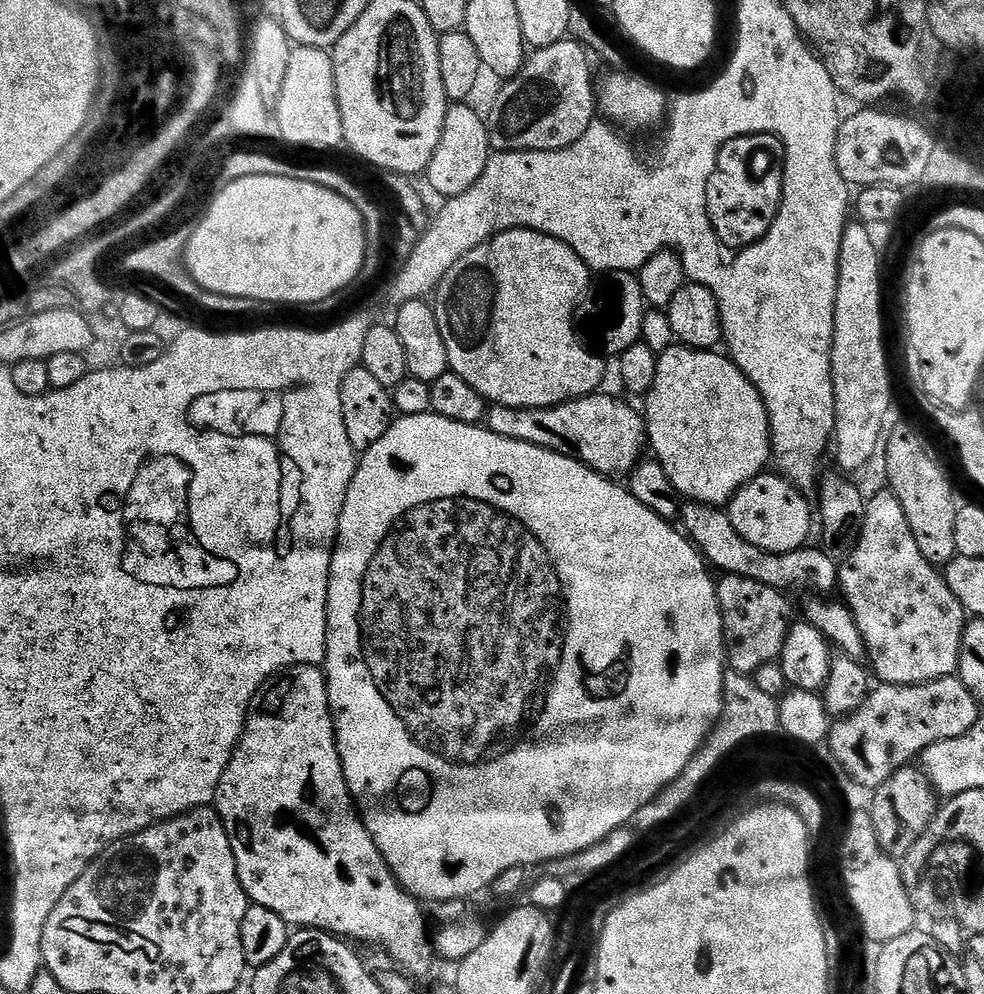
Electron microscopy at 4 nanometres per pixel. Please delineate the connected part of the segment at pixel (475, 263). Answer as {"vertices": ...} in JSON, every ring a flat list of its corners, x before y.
{"vertices":[[515,228,512,232,504,232,500,236,492,237,482,246,470,250,470,254,461,256,458,263,448,271,446,278,442,278,440,287,434,293,438,328,449,355,449,369,459,374,466,382,470,382,470,386,474,386,474,390,478,390,478,394,482,394,489,405,501,404,507,408,553,408,568,400,577,400,583,396,593,395,599,389,596,387,604,380,606,360,605,357,593,352,576,335,574,319,576,306,580,303,584,293,588,291,589,283,590,269,588,265,582,262,582,258,578,258,578,254,574,254,574,250,570,250,570,246,566,246,566,242,562,242,558,238,550,238,546,234,535,232,529,228]]}

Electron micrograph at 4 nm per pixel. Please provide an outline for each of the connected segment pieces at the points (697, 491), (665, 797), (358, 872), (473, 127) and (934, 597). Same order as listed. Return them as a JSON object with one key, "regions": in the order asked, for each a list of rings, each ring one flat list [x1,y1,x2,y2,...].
{"regions":[[[673,346,658,356,658,374,654,374,654,386,643,401,642,415,648,428,646,437,651,455,660,463,662,470,674,482,685,501,727,505,736,491,746,482,761,475,773,459,772,431,768,425,768,411,758,390,738,370,727,355,716,350]],[[729,671,724,677,724,713,715,728,712,729,707,740,700,745,700,749,694,754,694,758,682,770,682,774,669,788,664,788,642,810,638,810,636,817,643,828,655,824,657,820,663,820,671,816,672,812,679,808,692,794,692,789,697,781,703,780,705,773,721,767,725,763,724,756,728,756,739,744,747,745,756,732,769,732,775,737,779,730,780,705,777,697,765,694,758,690,755,679,751,676,743,676,737,672]],[[300,664,296,668,287,669,273,676,260,687,248,711,248,721,244,724,244,737,236,747,235,754,232,755,230,766,224,772,214,804,219,811,220,819,224,821,224,829,230,838,230,846,234,850,234,862,240,885,251,903,266,906,266,910,274,910,274,914,278,914,289,926,295,926,297,929,317,928,320,932,331,932,333,936,347,938,352,942,361,940,364,944,377,944,378,947,385,948,401,964,399,967,412,978,426,975,431,970,432,963,437,963,438,956,430,939,430,924,428,928,427,922,424,921,424,912,420,909,423,908,421,901,410,895,405,888,400,887,400,881,396,879,386,858,378,850,374,838,370,836,370,830,366,830,364,819,360,817,356,801,352,799,348,789,344,767,338,754,334,718,330,710,328,677,323,667]],[[456,102,449,107,438,150,434,150,426,169,428,184,440,198,466,194,466,190,470,190,470,186,482,178,482,170,486,170,489,158,494,155,488,137,488,121,481,113,479,116,470,105,468,102]],[[890,490,878,493,867,501,864,521,858,530,860,541,852,557,839,565,838,592,843,603,854,614,858,630,862,630,875,679,877,676,880,684,930,684,933,680,956,676,960,666,966,613,937,565,926,562,922,550,918,550,918,542,914,538,914,530,910,530,910,522,906,522,902,502]]]}

